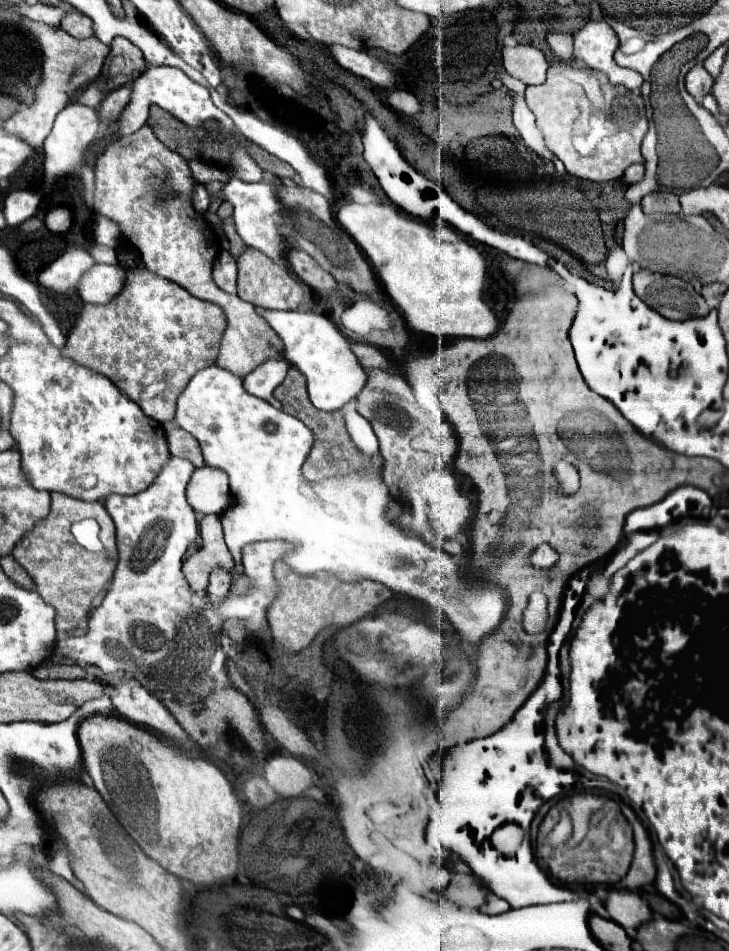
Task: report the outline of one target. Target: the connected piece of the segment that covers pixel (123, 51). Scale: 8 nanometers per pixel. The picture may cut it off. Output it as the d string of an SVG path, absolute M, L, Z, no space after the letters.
M123 37L113 39L109 53L111 55L105 59L105 67L101 73L101 83L105 93L123 83L133 83L133 79L141 75L147 67L141 51Z

